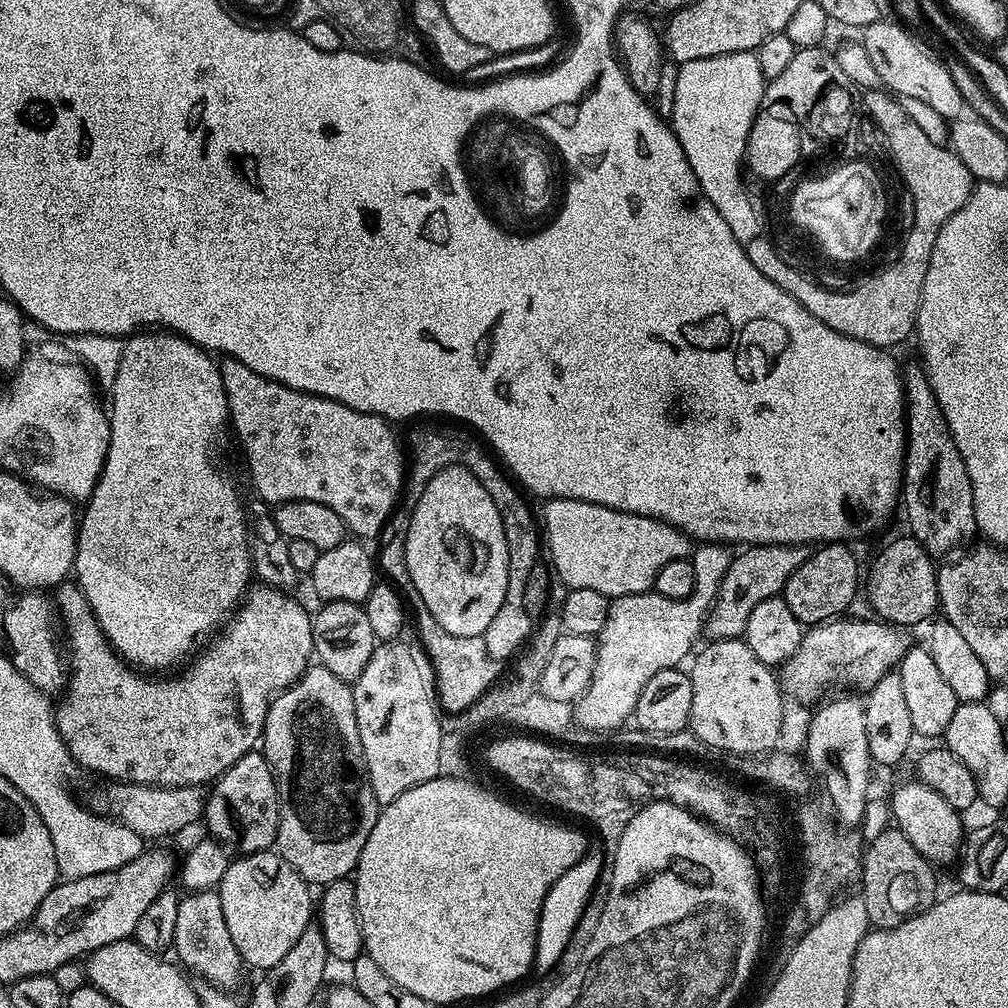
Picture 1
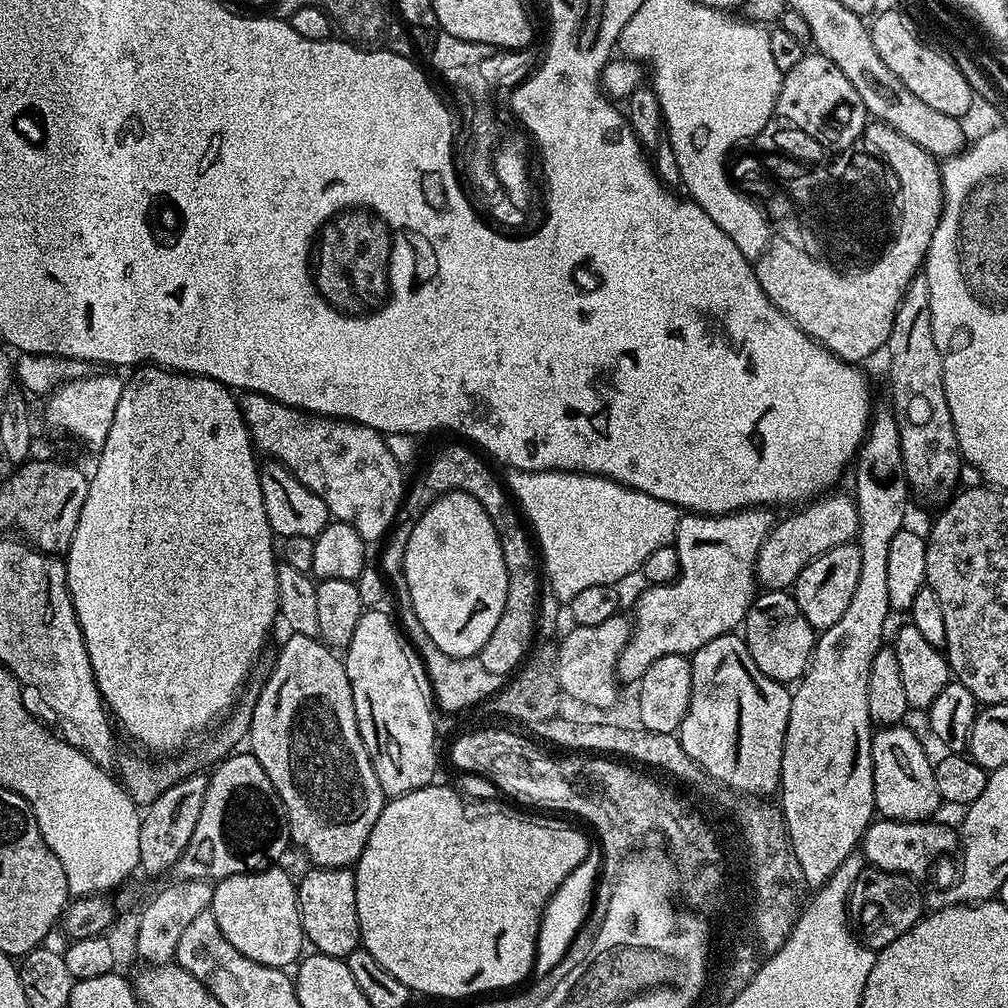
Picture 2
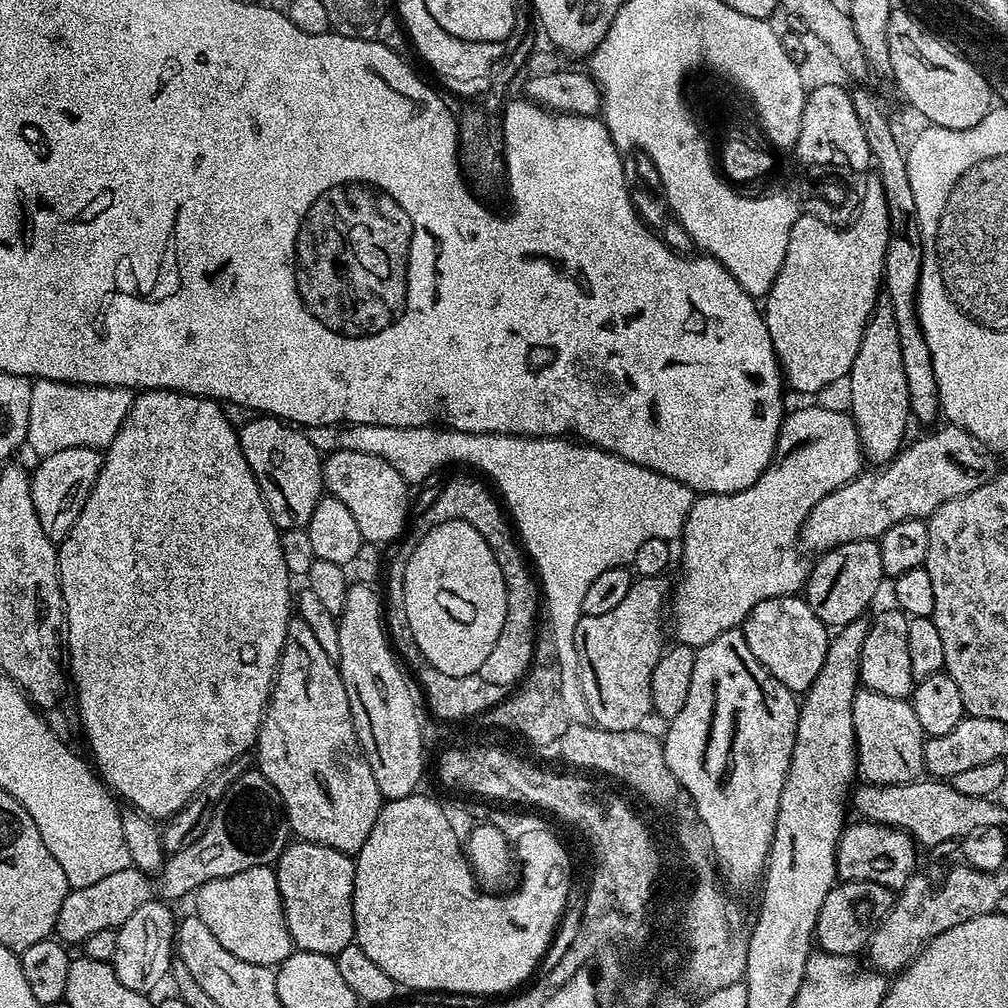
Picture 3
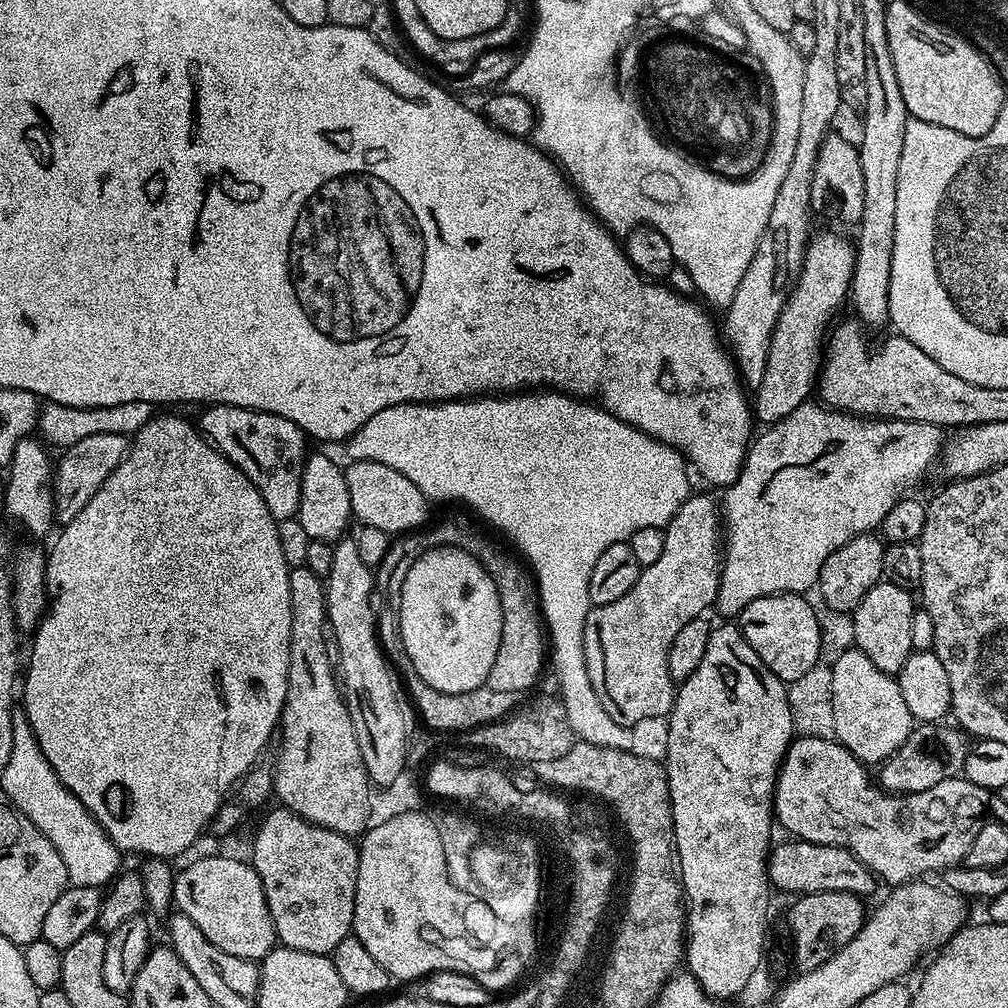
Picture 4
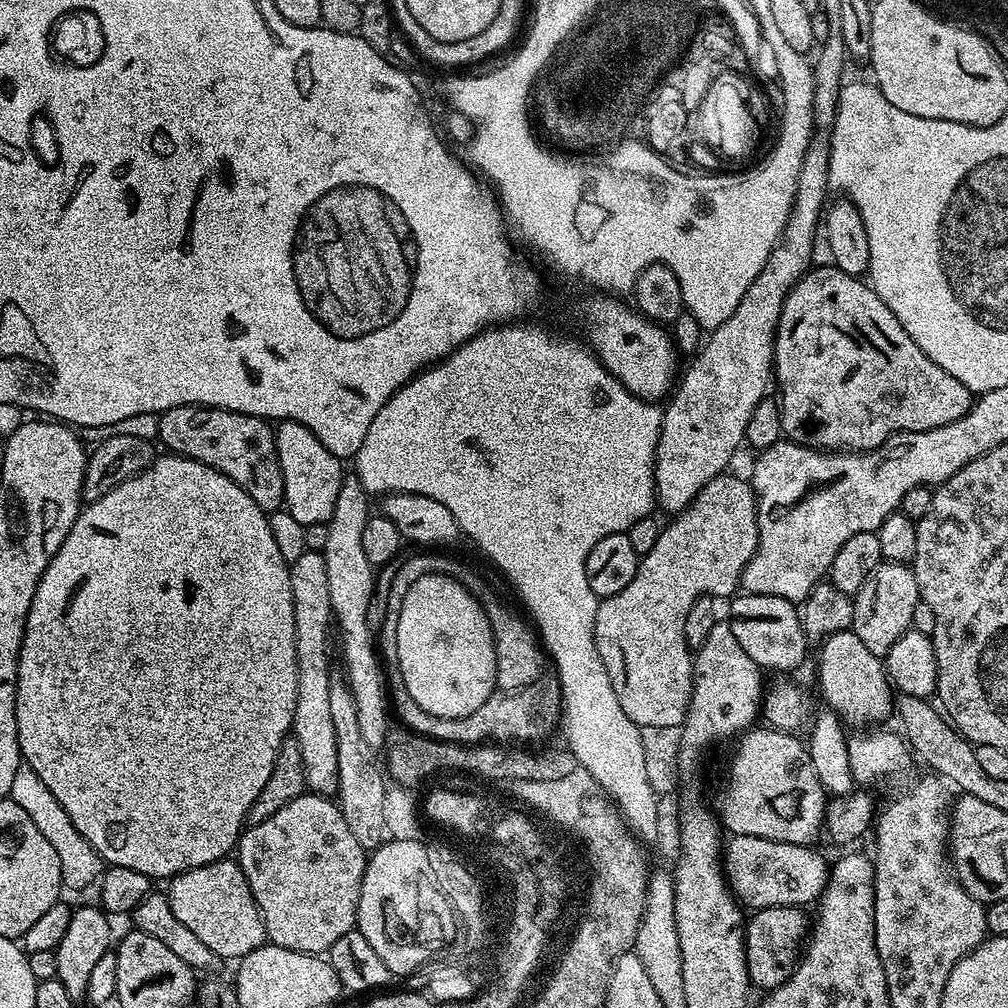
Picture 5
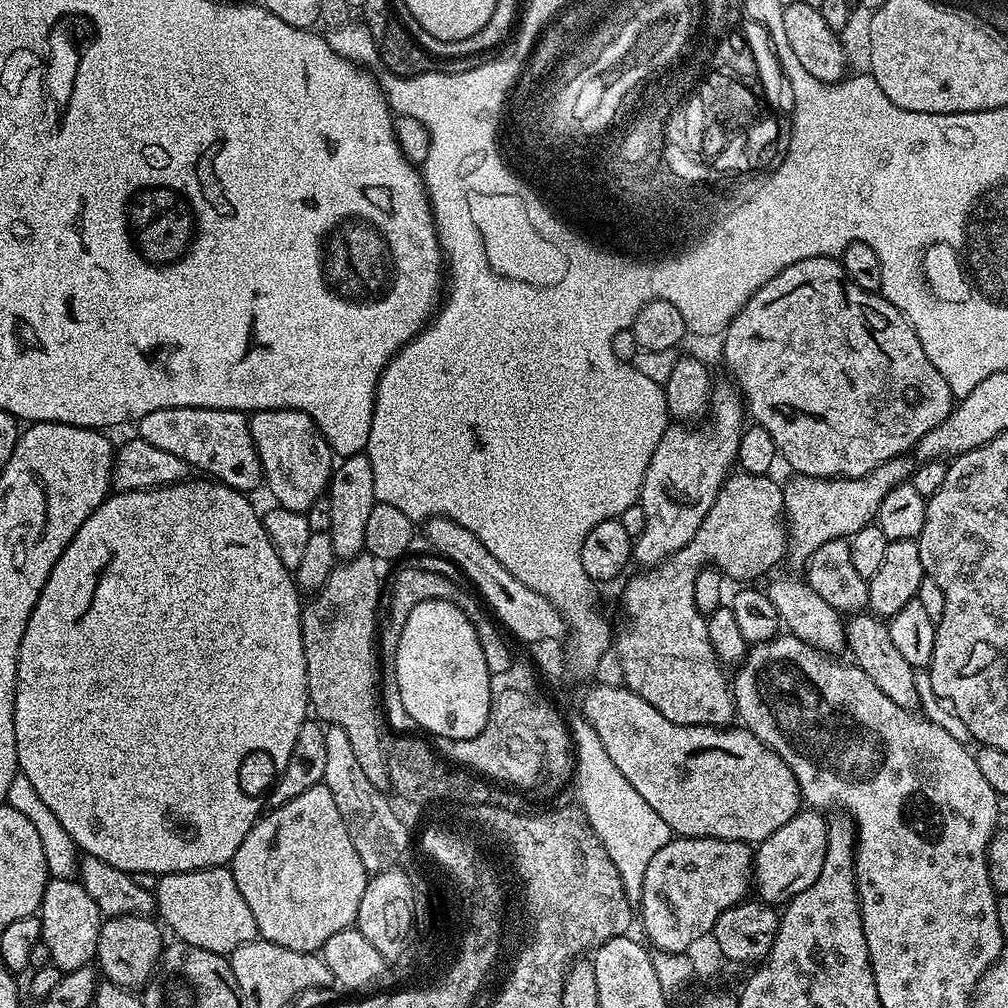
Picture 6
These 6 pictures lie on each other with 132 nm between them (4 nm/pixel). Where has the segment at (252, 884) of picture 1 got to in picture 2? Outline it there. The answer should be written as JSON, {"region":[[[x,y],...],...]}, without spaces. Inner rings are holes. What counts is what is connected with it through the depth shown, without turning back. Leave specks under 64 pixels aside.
{"region":[[[280,866],[266,868],[259,872],[243,872],[237,876],[228,876],[225,880],[215,881],[210,911],[214,914],[214,922],[218,922],[218,930],[226,934],[226,942],[230,942],[234,950],[238,950],[246,958],[262,966],[287,969],[301,959],[305,951],[303,948],[306,948],[300,907],[296,897],[297,887],[297,881],[291,880]]]}

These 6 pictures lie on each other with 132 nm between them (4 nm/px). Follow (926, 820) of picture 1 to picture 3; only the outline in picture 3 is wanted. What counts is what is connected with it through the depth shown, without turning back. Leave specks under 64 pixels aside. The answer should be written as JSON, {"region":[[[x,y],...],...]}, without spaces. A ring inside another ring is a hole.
{"region":[[[864,688],[854,698],[854,734],[858,772],[869,784],[911,784],[925,775],[924,741],[918,714],[908,700],[886,698]]]}

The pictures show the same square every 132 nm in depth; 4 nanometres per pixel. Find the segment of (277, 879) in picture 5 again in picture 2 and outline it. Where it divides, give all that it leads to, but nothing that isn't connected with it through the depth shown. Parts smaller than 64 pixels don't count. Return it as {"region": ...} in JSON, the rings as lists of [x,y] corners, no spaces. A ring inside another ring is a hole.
{"region":[[[309,867],[304,877],[299,877],[296,897],[302,918],[304,939],[312,944],[321,956],[338,956],[346,958],[352,951],[361,947],[360,927],[358,926],[358,906],[356,905],[356,873],[351,867],[346,868],[318,868]]]}

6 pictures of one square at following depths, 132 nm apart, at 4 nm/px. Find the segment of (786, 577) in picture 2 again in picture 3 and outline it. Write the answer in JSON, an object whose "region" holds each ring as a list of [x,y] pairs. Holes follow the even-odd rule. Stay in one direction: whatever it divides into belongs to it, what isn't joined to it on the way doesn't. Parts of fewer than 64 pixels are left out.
{"region":[[[945,423],[943,427],[937,432],[930,433],[929,436],[922,437],[921,440],[914,441],[913,444],[911,441],[907,446],[901,448],[900,453],[887,466],[881,467],[879,470],[861,471],[856,479],[846,482],[838,490],[826,494],[826,498],[822,498],[822,502],[818,502],[814,506],[814,510],[810,510],[806,522],[800,528],[801,545],[809,553],[823,554],[846,542],[879,541],[880,536],[886,534],[886,530],[890,530],[890,526],[903,520],[924,520],[932,516],[934,510],[938,510],[938,506],[942,506],[962,494],[970,494],[970,490],[978,490],[978,486],[994,479],[998,471],[997,457],[985,448],[978,438],[974,438],[966,430],[950,423]]]}

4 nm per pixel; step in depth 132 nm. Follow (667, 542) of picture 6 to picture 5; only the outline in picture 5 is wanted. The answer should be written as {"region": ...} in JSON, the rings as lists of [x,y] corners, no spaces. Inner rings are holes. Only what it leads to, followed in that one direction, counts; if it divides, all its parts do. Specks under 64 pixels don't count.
{"region":[[[829,34],[819,45],[815,53],[816,64],[811,65],[812,85],[814,86],[814,98],[812,99],[812,122],[815,131],[812,140],[808,143],[808,149],[802,162],[802,170],[798,174],[798,186],[796,197],[792,203],[792,209],[788,215],[786,226],[780,235],[780,241],[774,246],[766,266],[762,266],[762,274],[750,282],[746,294],[742,294],[742,302],[734,309],[734,314],[722,322],[722,326],[711,329],[703,341],[702,347],[695,353],[692,365],[683,369],[666,407],[663,409],[664,421],[660,427],[660,437],[656,447],[656,503],[668,514],[675,514],[689,508],[694,502],[696,495],[714,477],[721,475],[724,468],[732,460],[732,455],[739,450],[740,444],[745,443],[744,435],[746,426],[750,422],[750,414],[754,414],[754,406],[758,406],[760,400],[765,399],[764,392],[770,388],[770,381],[774,376],[772,366],[772,355],[776,345],[776,327],[778,318],[782,314],[782,306],[795,284],[806,275],[813,267],[812,247],[818,244],[818,225],[822,220],[822,213],[826,208],[826,201],[830,193],[830,177],[828,167],[832,164],[832,136],[829,129],[836,123],[836,114],[840,107],[840,90],[842,79],[840,75],[844,72],[844,39],[836,34]]]}

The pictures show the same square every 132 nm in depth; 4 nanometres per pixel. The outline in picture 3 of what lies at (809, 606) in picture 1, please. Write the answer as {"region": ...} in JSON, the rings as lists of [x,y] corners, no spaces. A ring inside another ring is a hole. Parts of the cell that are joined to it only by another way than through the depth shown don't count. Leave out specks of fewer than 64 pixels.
{"region":[[[855,540],[831,548],[811,565],[806,585],[806,599],[810,610],[829,629],[845,628],[850,622],[861,619],[872,604],[880,583],[886,580],[882,566],[882,550],[875,540]]]}

